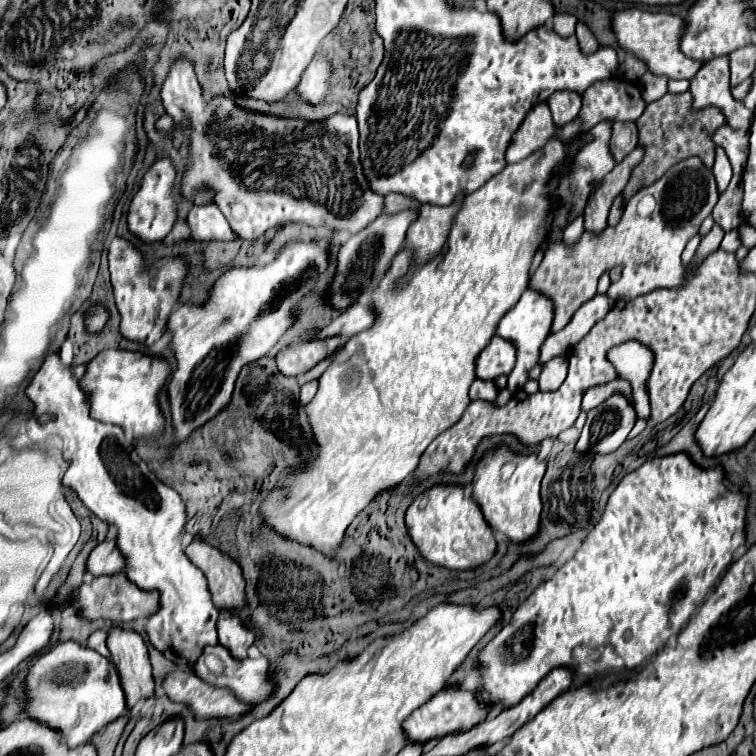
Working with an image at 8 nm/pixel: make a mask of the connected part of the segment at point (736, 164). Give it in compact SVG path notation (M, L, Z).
M720 127L720 131L716 131L714 135L714 141L718 147L726 151L726 157L730 159L730 165L734 169L734 179L740 181L740 175L748 157L748 131Z

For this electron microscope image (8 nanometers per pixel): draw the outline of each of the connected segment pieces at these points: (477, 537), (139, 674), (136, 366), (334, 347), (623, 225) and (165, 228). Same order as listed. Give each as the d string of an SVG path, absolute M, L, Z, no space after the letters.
M436 485L418 495L406 511L406 527L420 555L432 565L464 571L484 565L496 553L492 529L478 503L474 499L466 499L464 489L456 485Z
M112 629L108 635L110 661L114 663L120 685L126 695L128 711L142 699L154 697L154 679L152 667L148 661L148 649L144 639L126 629Z
M120 349L100 351L88 365L80 379L80 387L88 393L90 415L98 421L118 425L124 433L134 437L158 437L164 433L164 417L158 409L158 393L168 377L168 363L142 353Z
M330 337L324 341L302 339L294 345L288 345L276 357L278 371L286 377L298 377L298 375L310 371L314 365L318 365L326 357L334 355L342 347L342 343L344 341L340 337Z
M690 157L674 165L662 179L644 189L654 191L656 207L648 217L638 213L638 203L628 203L624 215L616 227L606 227L602 233L584 231L578 243L572 247L564 241L552 243L544 253L542 263L534 271L528 287L544 293L554 303L552 333L560 331L576 309L596 295L598 279L602 273L610 271L616 265L622 265L622 281L611 283L607 295L614 301L630 301L638 295L644 295L652 289L676 289L682 287L694 269L682 265L682 251L692 239L704 217L710 215L718 201L716 181L708 167L698 157Z
M158 155L154 165L146 171L142 177L138 193L132 197L130 209L128 209L128 231L142 239L144 243L158 243L162 241L174 227L176 223L176 197L174 197L174 179L176 179L176 169L170 161L168 155Z

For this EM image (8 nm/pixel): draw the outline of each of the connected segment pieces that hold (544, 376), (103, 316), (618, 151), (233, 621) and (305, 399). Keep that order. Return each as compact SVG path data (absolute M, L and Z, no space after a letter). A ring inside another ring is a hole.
M566 355L554 357L542 365L542 373L538 377L540 389L544 392L556 391L565 381L568 373L568 358Z
M92 307L86 315L86 325L88 325L88 331L92 333L98 333L108 321L108 313L104 307Z
M632 121L612 125L610 153L616 163L622 163L622 159L636 147L636 143L638 143L638 129Z
M220 613L218 639L220 645L226 647L234 659L246 659L246 651L254 643L256 635L246 623L238 621L234 613Z
M318 379L304 384L300 389L298 399L299 403L304 406L307 405L314 397L317 388L318 388Z

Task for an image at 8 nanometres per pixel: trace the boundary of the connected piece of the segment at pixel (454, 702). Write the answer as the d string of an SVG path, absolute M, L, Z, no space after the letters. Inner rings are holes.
M446 687L440 693L436 693L436 697L432 697L426 705L422 705L420 709L416 709L416 713L412 713L402 729L406 735L408 743L430 743L430 741L438 741L446 735L452 733L464 733L468 729L472 729L474 725L478 725L480 721L484 721L490 713L490 707L484 703L478 703L476 693L474 691L462 691L458 687Z

